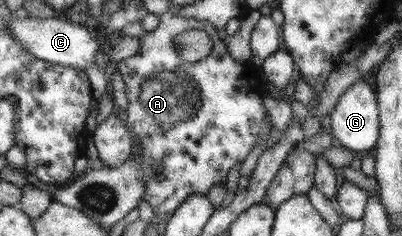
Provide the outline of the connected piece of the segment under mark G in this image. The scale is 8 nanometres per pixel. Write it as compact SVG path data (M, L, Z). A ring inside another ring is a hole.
M363 78L350 87L340 98L339 104L330 115L327 125L342 147L356 152L376 149L381 134L381 111L379 110L378 94Z

